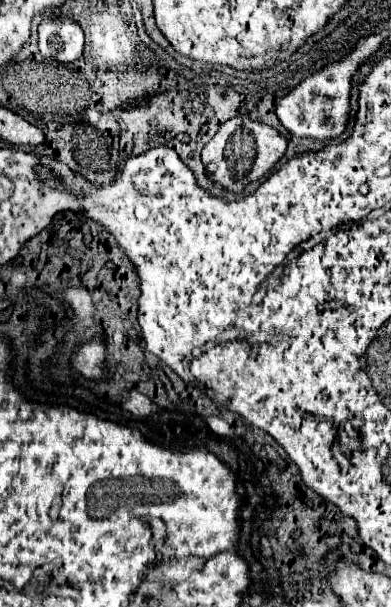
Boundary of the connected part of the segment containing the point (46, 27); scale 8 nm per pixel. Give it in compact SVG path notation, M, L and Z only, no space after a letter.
M42 18L38 40L42 56L61 64L78 60L84 50L84 32L72 18Z

